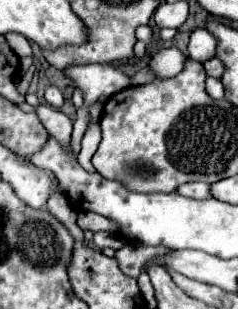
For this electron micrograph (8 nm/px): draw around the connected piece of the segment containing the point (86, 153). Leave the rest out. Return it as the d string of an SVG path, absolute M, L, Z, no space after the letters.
M99 122L88 126L81 141L81 150L78 155L78 162L88 172L95 172L91 163L91 158L96 152L101 139L101 129Z

